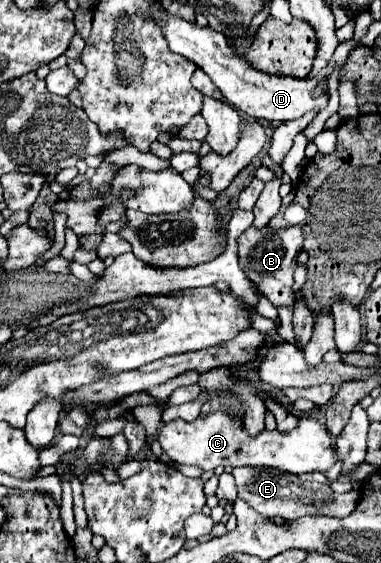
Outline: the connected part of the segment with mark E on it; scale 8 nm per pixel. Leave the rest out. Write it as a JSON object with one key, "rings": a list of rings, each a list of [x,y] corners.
{"rings":[[[234,468],[232,470],[238,486],[238,496],[246,500],[254,510],[268,518],[284,518],[288,522],[304,518],[304,516],[332,516],[344,518],[354,512],[360,492],[350,490],[346,494],[338,494],[330,488],[330,484],[308,484],[302,486],[300,478],[290,472],[280,472],[278,468]]]}

